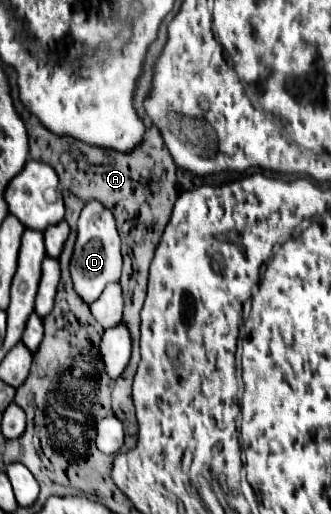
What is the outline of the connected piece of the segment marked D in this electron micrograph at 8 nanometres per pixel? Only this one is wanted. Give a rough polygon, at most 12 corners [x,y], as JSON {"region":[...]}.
{"region":[[88,201],[76,227],[72,285],[94,303],[120,279],[114,215]]}

